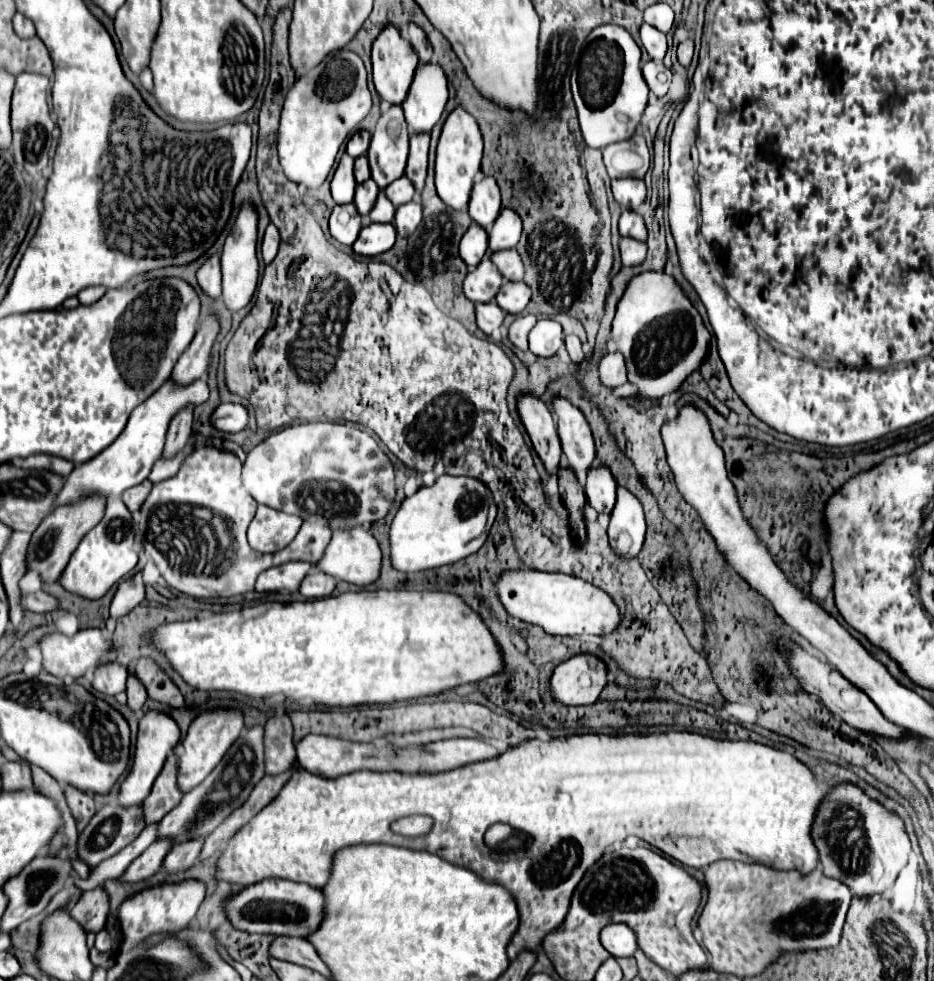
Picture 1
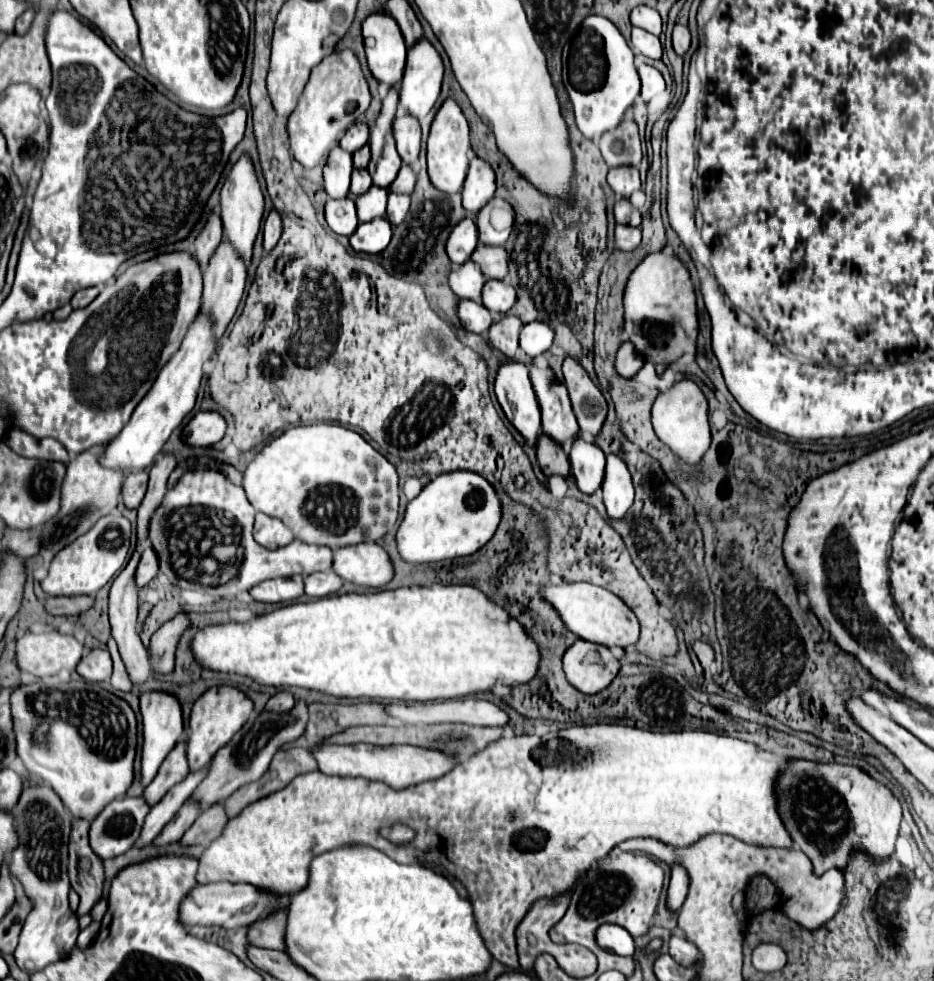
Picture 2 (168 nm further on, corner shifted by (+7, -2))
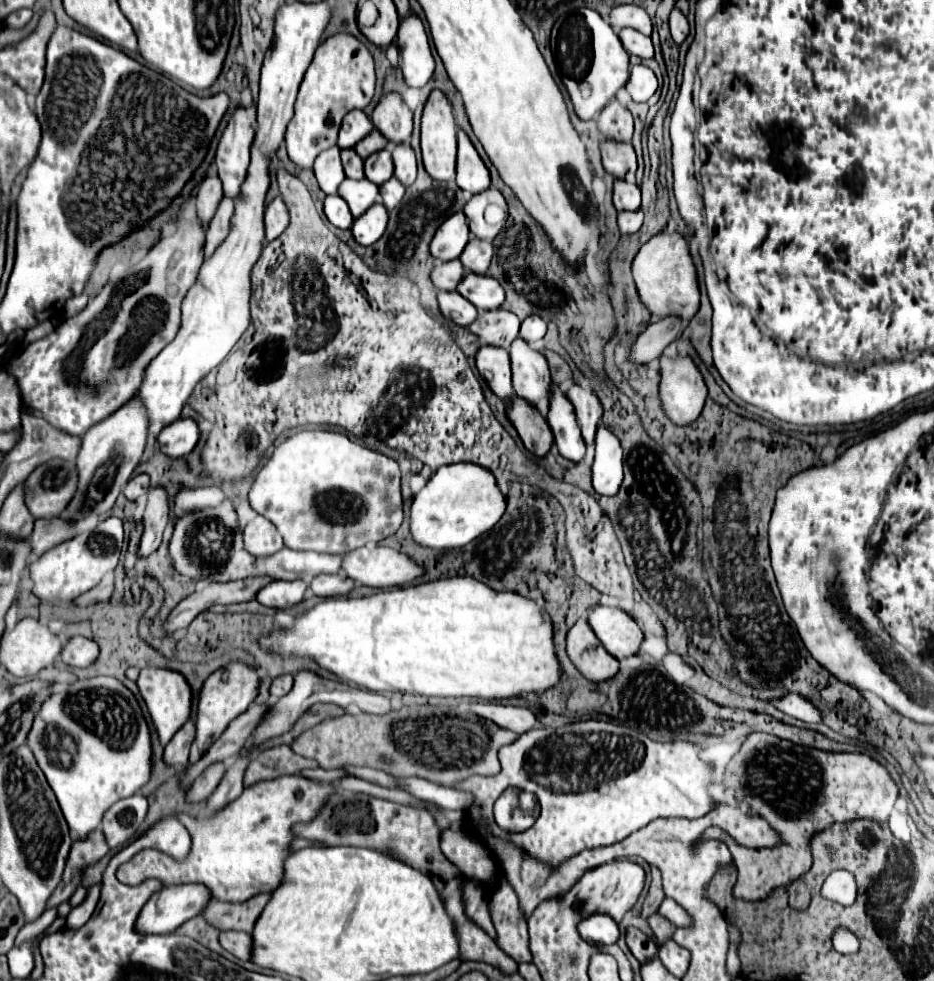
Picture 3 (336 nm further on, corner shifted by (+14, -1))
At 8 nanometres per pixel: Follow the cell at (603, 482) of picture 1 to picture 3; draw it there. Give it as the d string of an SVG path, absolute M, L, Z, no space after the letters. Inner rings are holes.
M553 387L553 401L549 403L547 421L555 435L555 445L559 447L559 453L579 463L585 455L585 441L581 437L581 431L575 419L575 409L559 387Z

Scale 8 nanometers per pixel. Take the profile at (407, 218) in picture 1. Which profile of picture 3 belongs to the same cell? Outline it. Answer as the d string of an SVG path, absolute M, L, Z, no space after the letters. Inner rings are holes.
M389 179L385 181L385 185L379 187L379 193L381 193L381 201L387 209L393 209L395 205L399 205L399 201L403 199L403 193L405 193L405 187L397 181L397 179Z

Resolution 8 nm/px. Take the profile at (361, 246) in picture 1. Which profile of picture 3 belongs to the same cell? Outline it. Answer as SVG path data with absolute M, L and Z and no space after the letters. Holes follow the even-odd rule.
M375 203L369 207L359 219L353 223L353 235L355 241L361 245L373 245L387 227L387 209L381 203Z

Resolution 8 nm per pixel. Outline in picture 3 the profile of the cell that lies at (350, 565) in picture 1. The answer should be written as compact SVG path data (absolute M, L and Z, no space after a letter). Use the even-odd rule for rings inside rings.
M365 545L343 557L343 571L367 587L399 587L425 575L409 555L381 545Z

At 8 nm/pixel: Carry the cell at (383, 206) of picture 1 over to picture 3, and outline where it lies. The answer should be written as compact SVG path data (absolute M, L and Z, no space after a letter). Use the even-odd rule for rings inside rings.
M345 179L339 185L339 195L347 201L353 217L361 217L371 205L375 205L379 201L379 187L369 183L367 179L361 181L353 181L353 179Z

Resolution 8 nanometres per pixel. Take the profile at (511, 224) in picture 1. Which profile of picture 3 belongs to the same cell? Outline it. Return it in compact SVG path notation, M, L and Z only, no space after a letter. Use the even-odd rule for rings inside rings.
M489 187L479 195L473 195L465 205L465 215L469 229L479 237L493 241L495 235L503 229L507 221L507 203L505 197Z

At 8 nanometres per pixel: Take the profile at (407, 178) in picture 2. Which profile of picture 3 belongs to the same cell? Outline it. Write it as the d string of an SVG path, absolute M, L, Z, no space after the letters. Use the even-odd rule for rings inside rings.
M395 145L391 149L393 153L393 165L395 165L395 177L409 187L415 177L417 177L417 161L415 161L415 153L411 149L411 145Z

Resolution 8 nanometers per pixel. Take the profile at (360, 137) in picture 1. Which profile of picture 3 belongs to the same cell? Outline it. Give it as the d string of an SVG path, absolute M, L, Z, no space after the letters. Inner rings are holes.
M353 109L343 117L343 125L341 125L341 131L339 131L339 143L337 145L341 149L355 147L357 141L367 137L369 131L373 131L371 119L361 109Z

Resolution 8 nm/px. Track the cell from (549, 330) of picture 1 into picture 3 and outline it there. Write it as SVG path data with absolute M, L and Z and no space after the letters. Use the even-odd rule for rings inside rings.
M527 317L521 325L521 337L527 341L527 343L539 343L543 337L545 337L545 331L547 331L547 321L541 319L541 317Z

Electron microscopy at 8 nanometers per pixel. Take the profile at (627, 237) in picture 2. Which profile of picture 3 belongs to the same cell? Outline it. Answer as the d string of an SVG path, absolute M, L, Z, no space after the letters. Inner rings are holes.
M637 209L637 211L621 211L617 221L619 221L619 229L621 229L623 235L637 233L641 223L643 223L643 213L641 213L641 209Z

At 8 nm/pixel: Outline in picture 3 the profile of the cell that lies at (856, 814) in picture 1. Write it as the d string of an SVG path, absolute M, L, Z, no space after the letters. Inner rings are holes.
M749 733L743 739L741 749L725 769L723 785L735 793L737 801L761 815L781 839L773 849L747 849L737 845L727 833L721 833L721 829L707 829L701 835L701 841L705 837L721 837L721 841L729 843L739 869L733 893L747 901L765 899L775 887L787 885L807 873L813 865L809 839L825 827L859 817L885 823L899 793L889 771L865 753L835 753L803 747L769 733Z

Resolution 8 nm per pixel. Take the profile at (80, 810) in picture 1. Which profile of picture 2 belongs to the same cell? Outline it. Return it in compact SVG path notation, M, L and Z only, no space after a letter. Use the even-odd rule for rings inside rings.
M74 820L68 840L68 876L72 888L80 894L78 916L90 914L94 904L100 900L104 886L102 860L96 858L88 844L88 828L90 824L86 820Z

